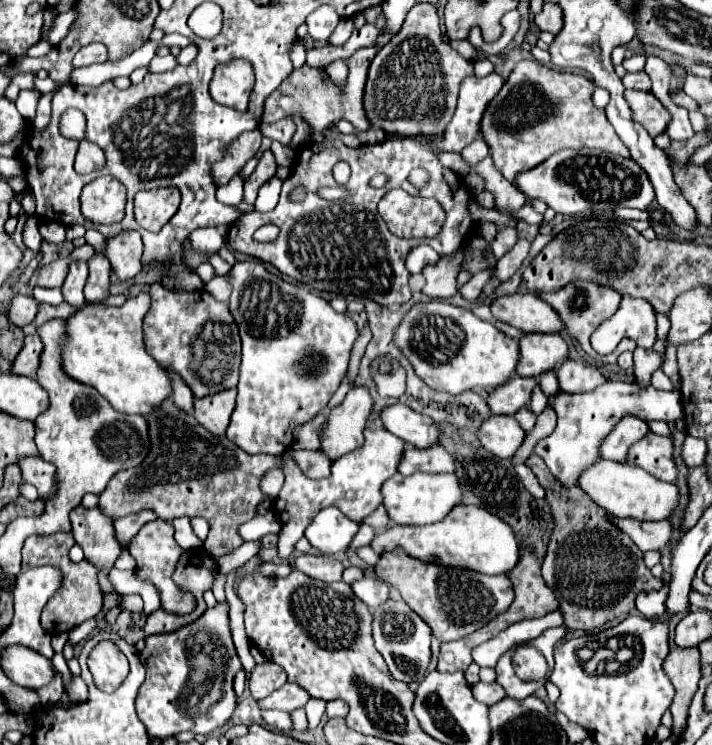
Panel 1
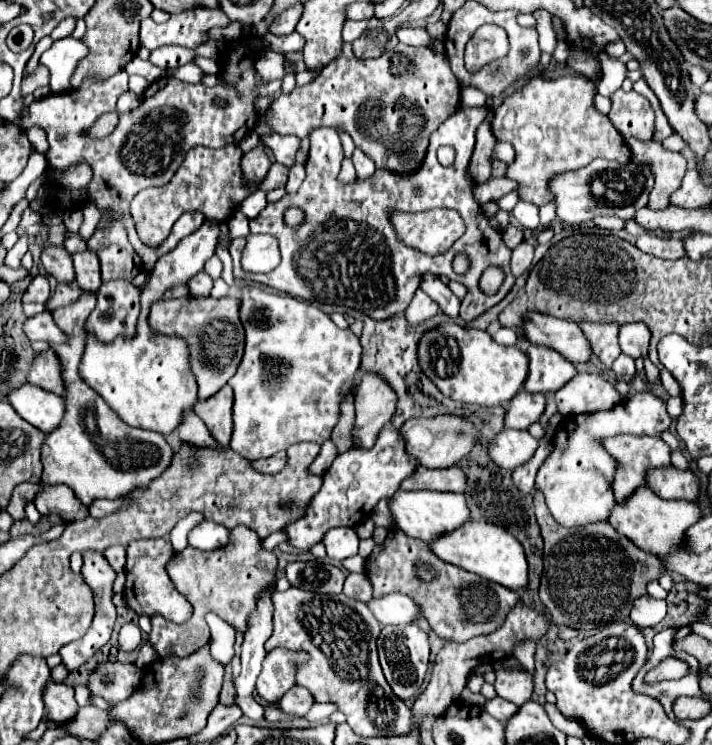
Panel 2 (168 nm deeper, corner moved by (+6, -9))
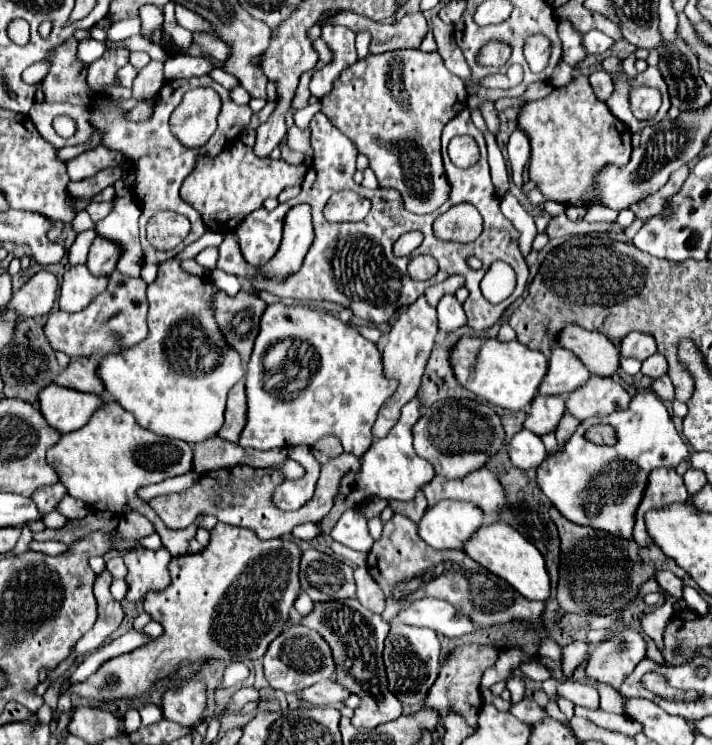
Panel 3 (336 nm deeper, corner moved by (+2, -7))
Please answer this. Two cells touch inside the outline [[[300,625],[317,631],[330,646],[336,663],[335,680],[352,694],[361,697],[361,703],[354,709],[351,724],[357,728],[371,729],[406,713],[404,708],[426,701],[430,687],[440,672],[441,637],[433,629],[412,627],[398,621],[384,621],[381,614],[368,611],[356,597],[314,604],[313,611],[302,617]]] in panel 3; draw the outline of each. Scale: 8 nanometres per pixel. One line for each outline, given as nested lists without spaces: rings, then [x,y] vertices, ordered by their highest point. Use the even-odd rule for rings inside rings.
[[[351,597],[314,604],[313,611],[302,617],[299,624],[314,629],[325,639],[336,663],[335,680],[345,690],[361,697],[361,703],[350,718],[353,726],[371,729],[390,723],[406,713],[399,699],[388,688],[382,654],[391,623],[384,621],[381,614],[368,611],[356,597]]]
[[[393,621],[389,634],[384,641],[382,654],[388,688],[404,708],[426,701],[430,687],[433,686],[440,672],[441,637],[433,629],[412,627]]]

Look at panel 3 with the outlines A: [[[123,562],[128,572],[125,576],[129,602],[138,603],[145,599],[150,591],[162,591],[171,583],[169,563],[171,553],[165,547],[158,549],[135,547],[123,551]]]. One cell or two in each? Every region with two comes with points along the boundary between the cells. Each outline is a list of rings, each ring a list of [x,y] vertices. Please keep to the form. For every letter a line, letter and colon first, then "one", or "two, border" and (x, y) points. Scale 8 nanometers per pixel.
A: one

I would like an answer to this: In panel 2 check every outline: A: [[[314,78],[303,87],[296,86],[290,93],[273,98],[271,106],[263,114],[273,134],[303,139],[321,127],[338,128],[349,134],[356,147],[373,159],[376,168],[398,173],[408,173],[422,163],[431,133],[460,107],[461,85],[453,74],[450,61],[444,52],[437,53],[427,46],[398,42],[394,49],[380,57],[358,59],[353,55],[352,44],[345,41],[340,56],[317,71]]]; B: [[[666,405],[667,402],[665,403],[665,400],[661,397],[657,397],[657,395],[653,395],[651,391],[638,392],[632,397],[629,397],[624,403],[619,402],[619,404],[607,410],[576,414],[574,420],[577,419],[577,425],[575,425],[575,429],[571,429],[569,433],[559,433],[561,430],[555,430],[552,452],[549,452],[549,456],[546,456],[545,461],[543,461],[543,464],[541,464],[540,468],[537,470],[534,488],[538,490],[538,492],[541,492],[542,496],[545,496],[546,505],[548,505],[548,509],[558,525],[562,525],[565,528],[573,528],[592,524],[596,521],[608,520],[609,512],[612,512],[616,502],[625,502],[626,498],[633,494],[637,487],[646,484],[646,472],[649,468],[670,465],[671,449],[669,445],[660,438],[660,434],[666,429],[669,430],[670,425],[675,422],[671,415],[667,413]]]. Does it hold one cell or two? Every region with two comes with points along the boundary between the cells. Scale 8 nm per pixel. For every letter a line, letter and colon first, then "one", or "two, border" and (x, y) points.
A: one
B: two, border (659, 437), (619, 433), (603, 442), (604, 449), (616, 462), (611, 482), (616, 501)

